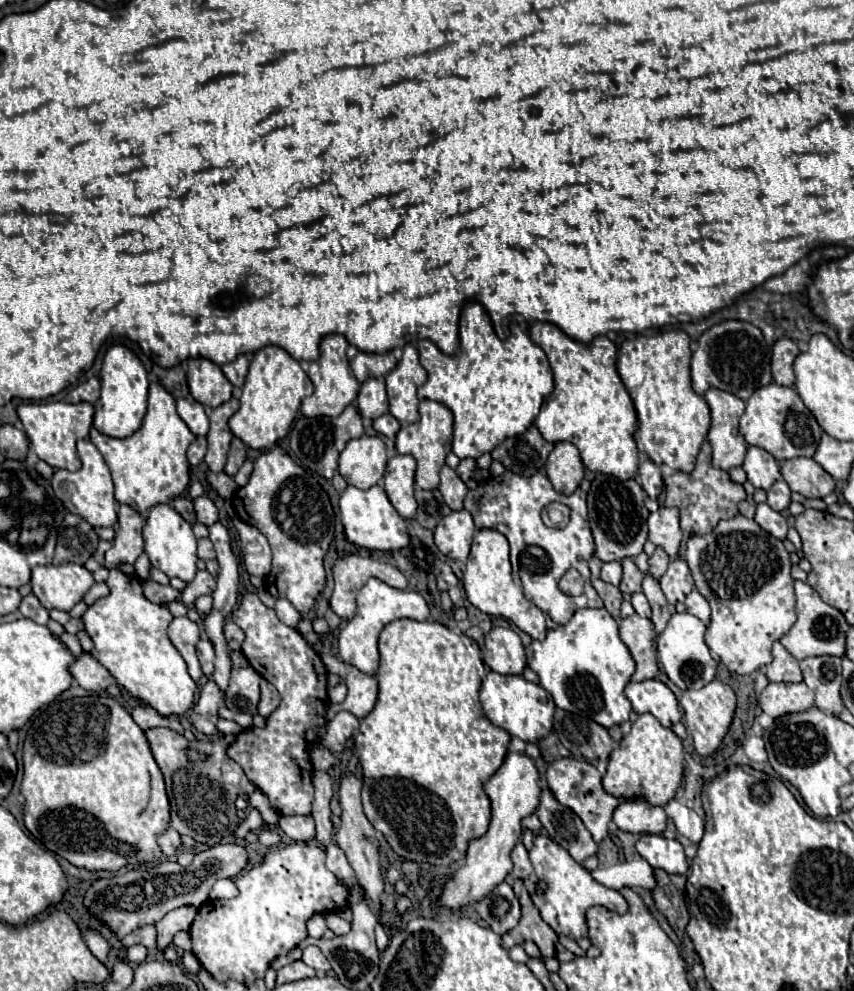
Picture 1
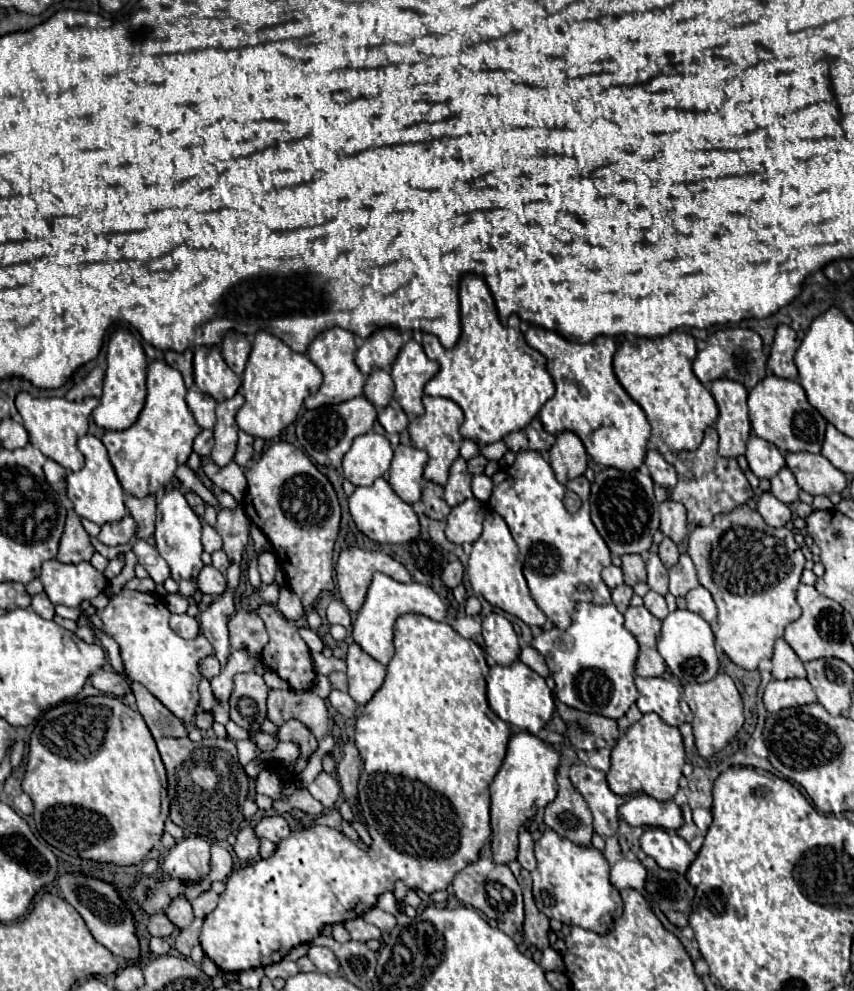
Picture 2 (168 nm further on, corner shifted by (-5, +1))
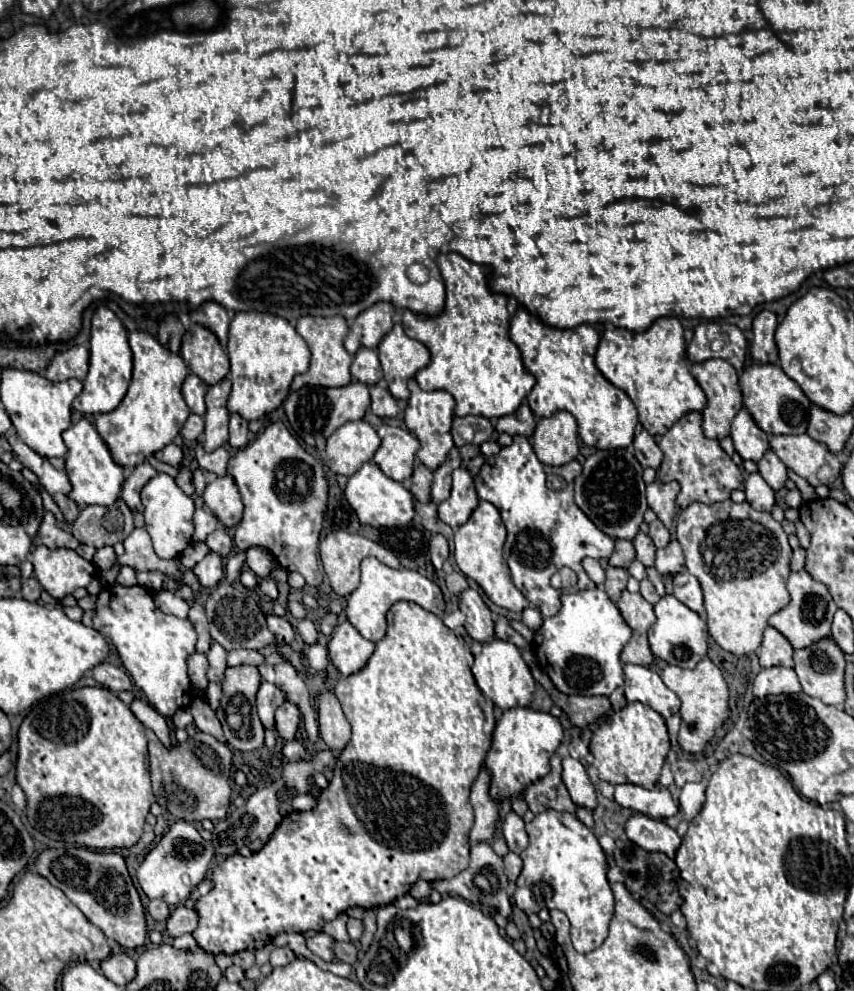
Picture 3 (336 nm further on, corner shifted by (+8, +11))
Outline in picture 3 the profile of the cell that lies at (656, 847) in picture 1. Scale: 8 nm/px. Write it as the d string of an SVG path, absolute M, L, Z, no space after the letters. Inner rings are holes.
M641 813L629 817L625 823L625 833L641 849L649 853L665 853L671 859L681 845L681 837L663 819L653 819Z

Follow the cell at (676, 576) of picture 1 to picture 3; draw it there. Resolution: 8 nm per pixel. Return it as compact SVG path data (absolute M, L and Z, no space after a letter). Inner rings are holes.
M671 541L665 549L657 551L655 569L659 571L659 575L677 575L685 569L685 557L679 541Z

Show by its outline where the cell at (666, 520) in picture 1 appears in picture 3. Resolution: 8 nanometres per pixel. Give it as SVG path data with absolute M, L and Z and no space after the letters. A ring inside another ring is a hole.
M651 483L647 485L647 503L653 509L653 513L663 521L667 529L673 527L675 519L675 497L679 493L679 485L675 483Z

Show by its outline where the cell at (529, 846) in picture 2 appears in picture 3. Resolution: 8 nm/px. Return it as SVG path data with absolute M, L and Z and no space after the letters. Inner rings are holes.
M513 811L507 813L507 817L501 823L501 831L503 831L503 837L507 841L509 851L521 855L527 849L527 833L525 833L523 819L519 815L515 815Z

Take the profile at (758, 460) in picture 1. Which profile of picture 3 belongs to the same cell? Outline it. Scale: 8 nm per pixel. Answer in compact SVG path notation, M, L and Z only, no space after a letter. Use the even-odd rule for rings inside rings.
M741 409L731 425L731 439L735 443L735 451L741 455L741 459L761 461L765 451L769 449L767 435L753 423L749 413Z

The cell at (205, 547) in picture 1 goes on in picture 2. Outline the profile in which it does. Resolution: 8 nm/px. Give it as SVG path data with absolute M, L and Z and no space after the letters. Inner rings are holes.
M204 523L204 529L202 529L202 545L204 545L204 551L208 551L208 553L214 553L214 551L222 549L220 535L208 523Z

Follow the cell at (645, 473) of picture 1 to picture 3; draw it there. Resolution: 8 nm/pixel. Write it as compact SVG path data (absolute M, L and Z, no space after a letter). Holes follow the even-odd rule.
M641 429L641 431L635 435L633 447L635 447L635 457L637 457L637 461L639 461L643 467L659 469L661 459L663 459L663 453L661 453L661 449L657 447L655 439L653 439L645 429Z

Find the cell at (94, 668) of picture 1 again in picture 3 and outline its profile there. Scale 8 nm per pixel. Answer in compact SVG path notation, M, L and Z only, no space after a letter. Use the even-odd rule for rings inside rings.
M99 663L97 667L91 669L91 673L93 673L93 679L97 683L101 683L107 689L111 689L113 693L123 691L123 689L131 691L131 679L129 679L129 675L123 669L111 665L111 663Z

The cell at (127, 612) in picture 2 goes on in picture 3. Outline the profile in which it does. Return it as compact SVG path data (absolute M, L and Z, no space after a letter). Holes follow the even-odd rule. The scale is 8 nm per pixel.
M113 583L97 597L93 627L111 639L133 683L163 717L173 717L185 703L189 705L191 683L187 677L187 657L195 651L197 641L189 619L159 613L153 607L153 595L141 585L123 587Z

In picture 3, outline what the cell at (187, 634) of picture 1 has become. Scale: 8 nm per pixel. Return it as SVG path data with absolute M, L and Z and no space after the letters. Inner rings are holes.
M159 591L159 593L153 595L153 599L155 599L155 607L157 607L159 611L163 611L163 613L167 613L167 615L181 617L181 619L187 617L189 605L187 605L183 599L179 599L177 595L173 595L173 593L169 593L169 591Z

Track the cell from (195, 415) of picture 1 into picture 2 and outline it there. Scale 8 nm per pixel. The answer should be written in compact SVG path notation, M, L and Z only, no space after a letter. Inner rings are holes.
M190 389L188 395L186 395L186 403L188 407L192 409L194 413L194 419L196 423L202 427L202 429L212 429L216 425L216 399L212 399L210 395L202 393L202 391L196 391L196 389Z

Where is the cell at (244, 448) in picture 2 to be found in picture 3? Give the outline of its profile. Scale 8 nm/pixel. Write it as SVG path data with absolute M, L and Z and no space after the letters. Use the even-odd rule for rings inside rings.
M237 413L231 415L229 421L229 445L235 449L241 449L249 443L249 429L247 429L247 421L243 421L243 417L239 417Z

